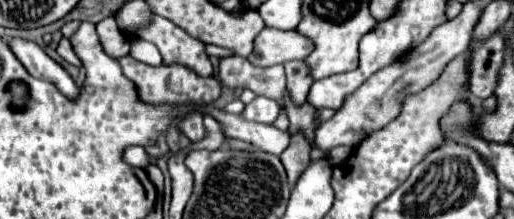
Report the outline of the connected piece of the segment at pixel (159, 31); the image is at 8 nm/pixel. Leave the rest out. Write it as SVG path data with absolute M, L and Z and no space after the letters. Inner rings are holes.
M154 16L152 22L138 32L138 38L156 44L164 64L178 62L186 64L200 76L213 75L214 67L206 54L206 44L162 16Z

